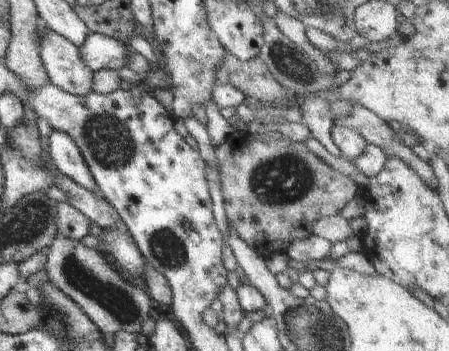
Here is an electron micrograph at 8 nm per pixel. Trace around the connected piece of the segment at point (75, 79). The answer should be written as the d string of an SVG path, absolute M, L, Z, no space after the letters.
M48 27L41 38L40 52L49 82L71 95L86 95L93 90L92 72L80 60L78 47Z

